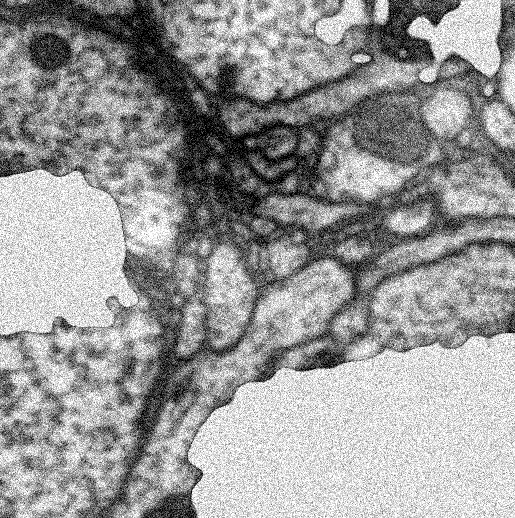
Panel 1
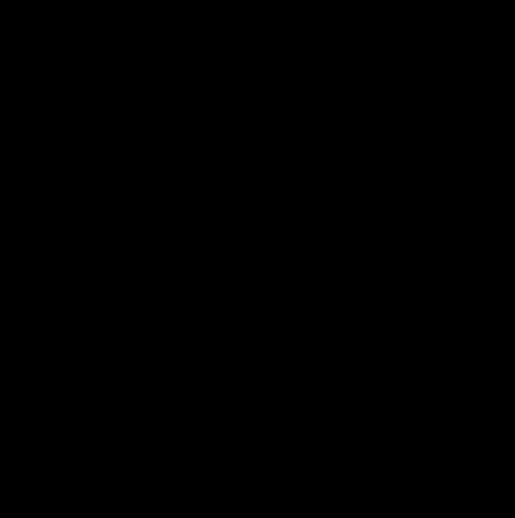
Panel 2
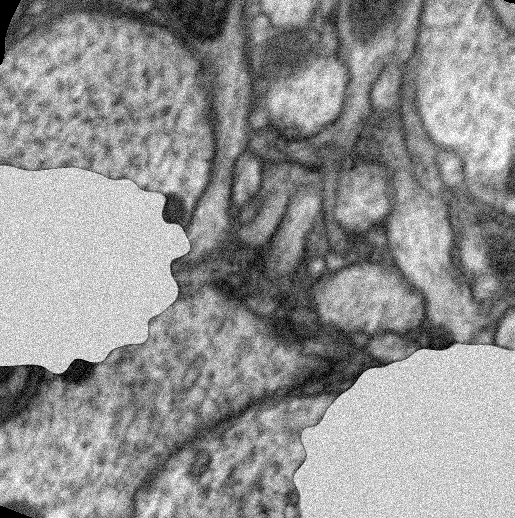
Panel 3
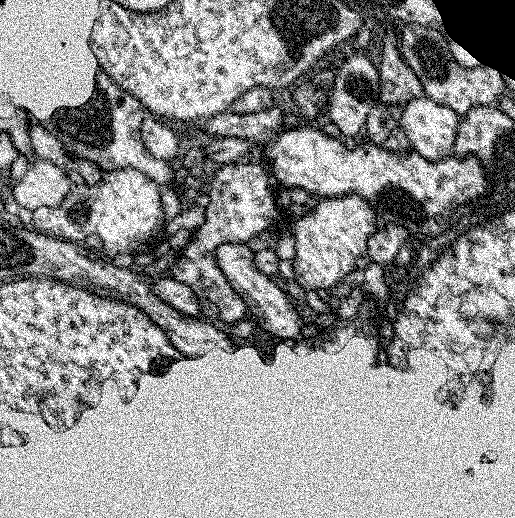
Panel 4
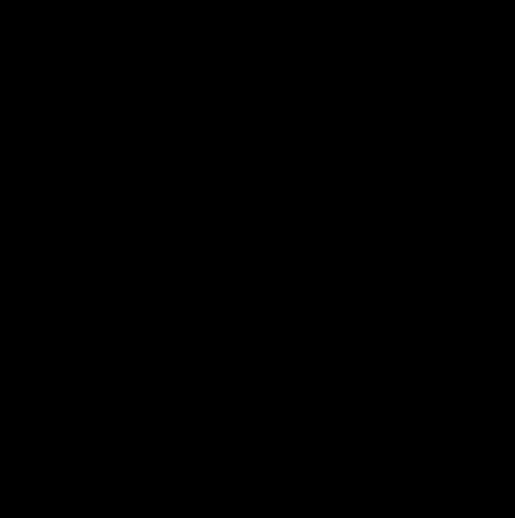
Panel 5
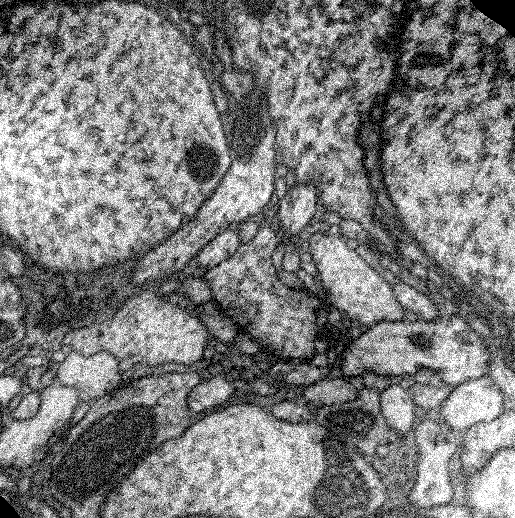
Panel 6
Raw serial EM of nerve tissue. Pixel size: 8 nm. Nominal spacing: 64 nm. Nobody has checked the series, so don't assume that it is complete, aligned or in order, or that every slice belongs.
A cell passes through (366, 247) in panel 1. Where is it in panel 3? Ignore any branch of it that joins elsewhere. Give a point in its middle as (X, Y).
(395, 151)

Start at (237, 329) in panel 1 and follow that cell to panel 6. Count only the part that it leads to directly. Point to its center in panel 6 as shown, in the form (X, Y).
(360, 292)

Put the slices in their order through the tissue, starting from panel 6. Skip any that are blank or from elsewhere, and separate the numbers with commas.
6, 4, 3, 1

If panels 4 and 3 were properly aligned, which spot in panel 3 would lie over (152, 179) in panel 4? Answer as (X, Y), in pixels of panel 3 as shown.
(349, 106)

